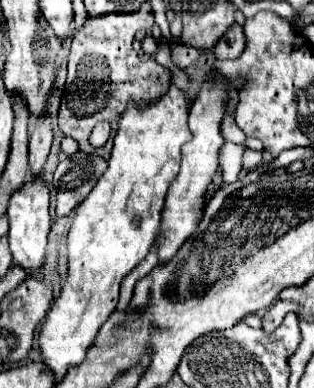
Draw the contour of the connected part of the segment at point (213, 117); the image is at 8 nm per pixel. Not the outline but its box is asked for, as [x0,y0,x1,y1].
[159,78,227,262]

